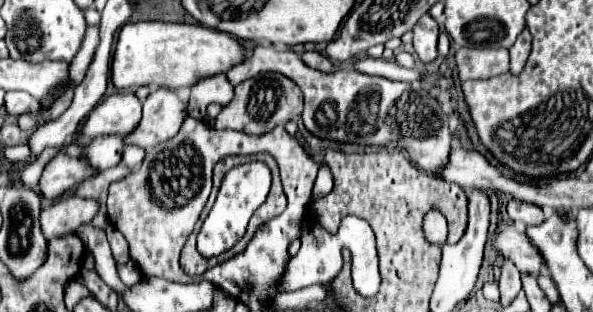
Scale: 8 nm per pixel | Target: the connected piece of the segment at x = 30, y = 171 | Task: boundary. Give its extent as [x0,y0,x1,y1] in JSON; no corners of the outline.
[20,147,60,187]

